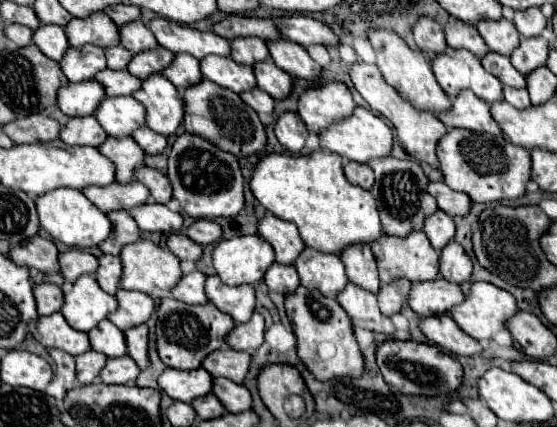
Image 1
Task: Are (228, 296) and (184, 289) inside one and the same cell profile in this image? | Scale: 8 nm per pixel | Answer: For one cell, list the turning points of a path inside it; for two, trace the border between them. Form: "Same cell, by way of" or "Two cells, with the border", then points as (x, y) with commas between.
Two cells, with the border (207, 276), (203, 288), (207, 300), (209, 302)

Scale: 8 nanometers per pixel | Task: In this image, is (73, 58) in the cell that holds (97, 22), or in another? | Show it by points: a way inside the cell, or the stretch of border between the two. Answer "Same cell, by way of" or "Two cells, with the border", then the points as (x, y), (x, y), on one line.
Two cells, with the border (69, 47), (81, 49), (83, 46), (86, 46), (87, 44), (92, 44), (104, 48)

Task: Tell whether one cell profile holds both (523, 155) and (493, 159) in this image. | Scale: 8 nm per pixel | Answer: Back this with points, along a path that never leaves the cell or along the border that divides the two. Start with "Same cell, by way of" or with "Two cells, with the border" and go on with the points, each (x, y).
Same cell, by way of (522, 156)

